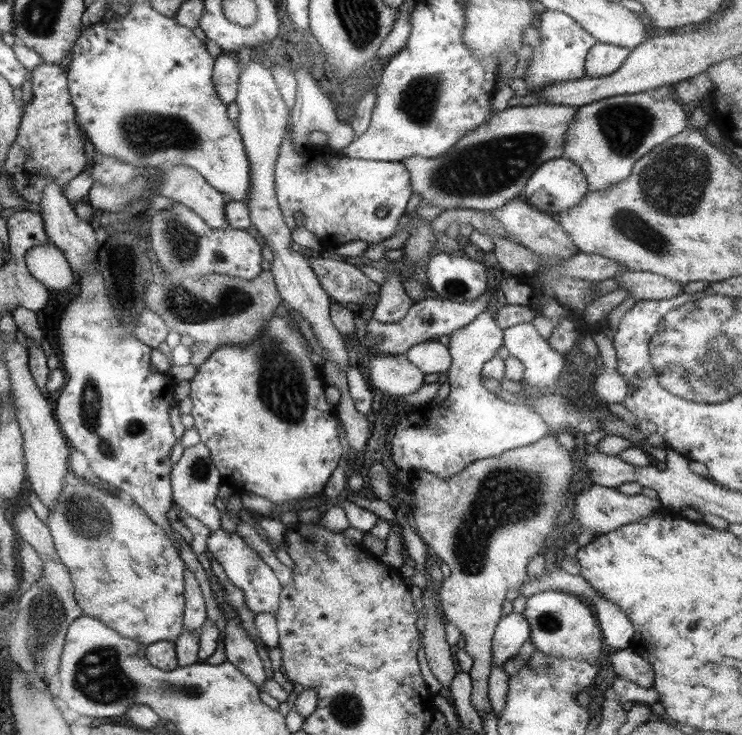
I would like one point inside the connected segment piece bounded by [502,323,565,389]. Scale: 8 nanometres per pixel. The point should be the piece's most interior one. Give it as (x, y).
(542, 364)

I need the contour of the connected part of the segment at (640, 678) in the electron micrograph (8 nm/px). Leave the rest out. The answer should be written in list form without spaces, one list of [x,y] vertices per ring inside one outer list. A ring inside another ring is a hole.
[[[628,647],[614,651],[610,656],[610,662],[611,670],[623,680],[641,688],[653,686],[654,672],[651,665]]]

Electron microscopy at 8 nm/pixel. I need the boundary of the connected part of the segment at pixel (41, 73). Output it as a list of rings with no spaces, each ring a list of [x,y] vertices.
[[[42,63],[32,68],[30,80],[32,96],[23,104],[17,136],[2,168],[10,175],[16,194],[27,202],[37,203],[49,181],[55,181],[63,193],[67,182],[85,170],[87,160],[67,91],[66,71],[56,64]]]

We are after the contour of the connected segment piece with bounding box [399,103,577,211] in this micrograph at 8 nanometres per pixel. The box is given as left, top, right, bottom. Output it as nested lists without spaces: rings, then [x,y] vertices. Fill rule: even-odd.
[[[540,103],[529,106],[512,106],[502,111],[491,110],[489,118],[475,130],[463,134],[453,142],[448,152],[435,158],[410,156],[399,160],[409,173],[411,192],[421,196],[420,202],[431,206],[441,206],[445,209],[471,209],[475,211],[492,211],[515,199],[523,190],[527,179],[542,162],[559,158],[563,154],[563,133],[573,120],[577,107],[565,105],[550,105]]]

